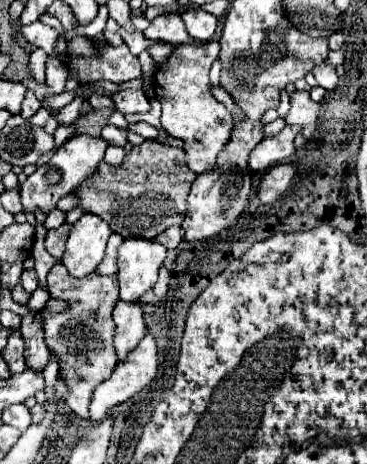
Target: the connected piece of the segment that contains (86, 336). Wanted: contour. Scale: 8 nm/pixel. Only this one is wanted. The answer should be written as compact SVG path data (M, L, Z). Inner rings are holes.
M57 263L47 275L47 287L51 297L65 299L71 303L71 309L65 313L49 313L45 309L45 343L51 351L59 355L61 371L65 375L69 393L63 401L83 419L89 419L89 403L93 397L93 389L101 381L107 381L109 373L113 373L115 365L119 363L113 351L113 333L115 323L111 319L111 311L119 299L119 287L115 277L101 277L91 273L83 279L77 279L67 273L67 269ZM91 315L97 315L91 319Z

